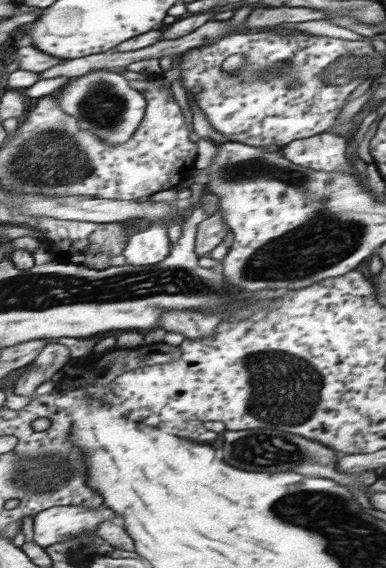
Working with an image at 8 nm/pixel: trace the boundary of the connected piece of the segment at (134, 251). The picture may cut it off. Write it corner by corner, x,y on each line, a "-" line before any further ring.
155,223
143,231
128,236
124,256
130,266
152,266
168,257
170,245
166,237
166,223

